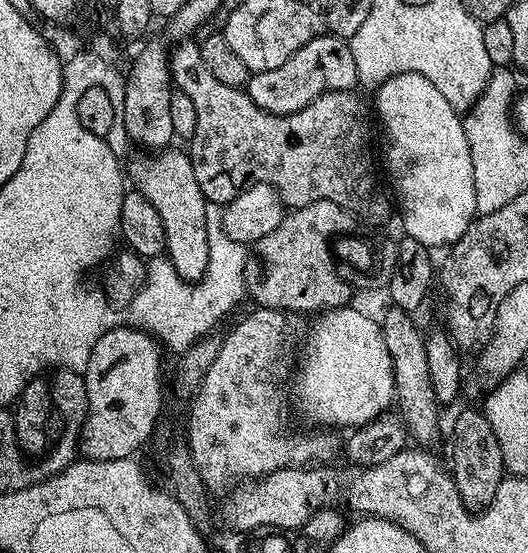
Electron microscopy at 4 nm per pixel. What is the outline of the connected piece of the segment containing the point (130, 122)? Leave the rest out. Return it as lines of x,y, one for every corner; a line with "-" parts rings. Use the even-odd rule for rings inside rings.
146,44
142,45
144,48
140,50
139,57
132,62
131,76
129,72
122,89
121,128
127,131
129,139
144,144
147,147
144,149
163,150
172,143
175,136
173,118
169,118
169,102
173,91
169,52
159,44

